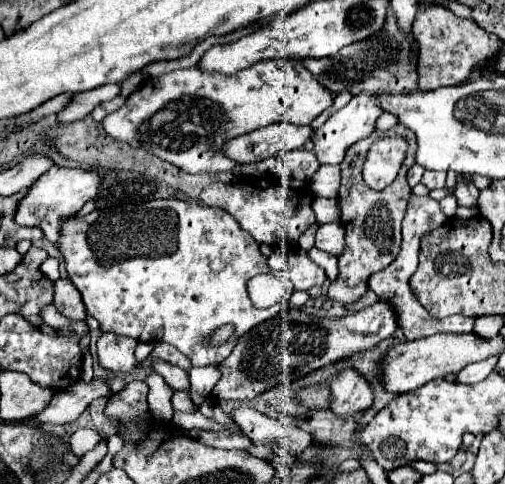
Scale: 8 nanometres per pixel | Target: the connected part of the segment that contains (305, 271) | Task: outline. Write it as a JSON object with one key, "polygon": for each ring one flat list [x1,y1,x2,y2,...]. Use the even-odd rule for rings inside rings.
{"polygon":[[298,248,288,256,288,270,296,290,310,290,314,286,320,288,328,280,324,268,314,264,302,248]]}

